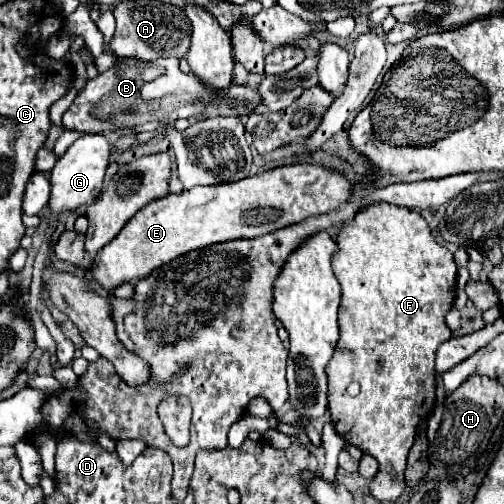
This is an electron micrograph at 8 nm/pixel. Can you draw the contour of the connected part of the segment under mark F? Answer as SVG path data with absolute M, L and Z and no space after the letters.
M370 203L368 207L362 207L354 219L344 221L340 227L340 233L334 239L336 243L336 253L332 255L332 271L336 275L336 279L342 285L342 303L340 303L340 311L338 311L338 325L340 325L340 339L338 345L334 349L332 359L326 365L326 377L328 377L328 411L332 417L332 423L336 427L336 431L342 435L344 441L348 441L350 445L358 447L362 453L370 453L372 457L376 457L380 469L376 473L376 477L370 483L370 491L376 499L380 501L394 501L402 495L404 491L404 469L406 469L406 457L408 451L414 443L416 437L416 427L426 419L426 415L432 413L434 409L434 353L438 349L440 343L448 341L452 337L452 331L446 327L444 323L444 315L446 311L454 305L454 297L456 297L456 263L452 259L452 253L438 245L438 241L434 239L426 219L418 213L412 211L408 207L398 207L398 205L390 205L390 203Z

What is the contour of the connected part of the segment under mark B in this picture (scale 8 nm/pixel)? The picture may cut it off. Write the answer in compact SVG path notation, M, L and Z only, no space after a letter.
M124 59L86 83L64 113L62 123L66 129L78 129L82 133L116 131L120 135L134 135L140 131L154 131L166 119L170 119L172 125L180 117L204 119L218 115L250 115L260 103L262 99L256 87L235 80L224 91L210 91L210 87L196 75L182 73L178 69L178 59Z

